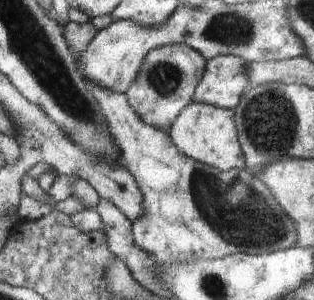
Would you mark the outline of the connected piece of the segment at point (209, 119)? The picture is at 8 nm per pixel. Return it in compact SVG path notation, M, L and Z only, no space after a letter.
M194 100L183 110L178 120L170 126L169 134L175 145L185 155L199 163L216 167L224 172L232 169L248 170L237 133L233 109L223 109L214 105L197 103Z

